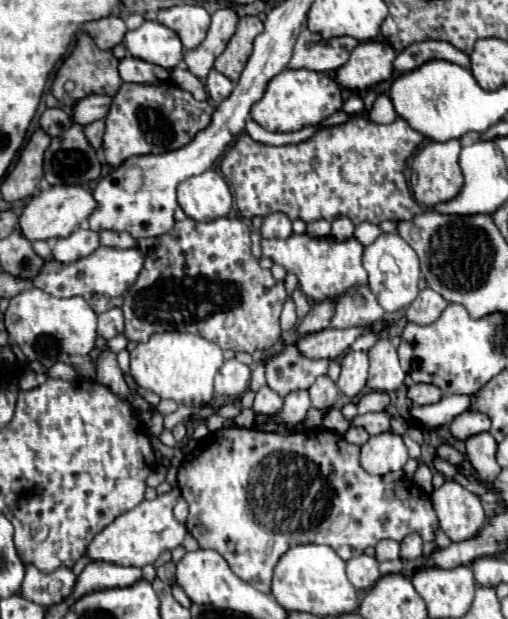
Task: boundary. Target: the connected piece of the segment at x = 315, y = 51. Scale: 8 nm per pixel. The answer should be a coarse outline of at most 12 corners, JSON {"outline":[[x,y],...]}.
{"outline":[[303,29],[287,69],[333,73],[357,47]]}

